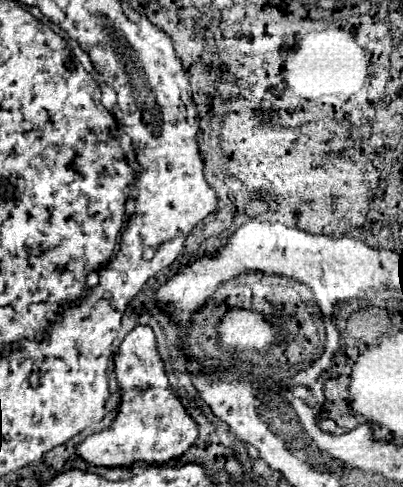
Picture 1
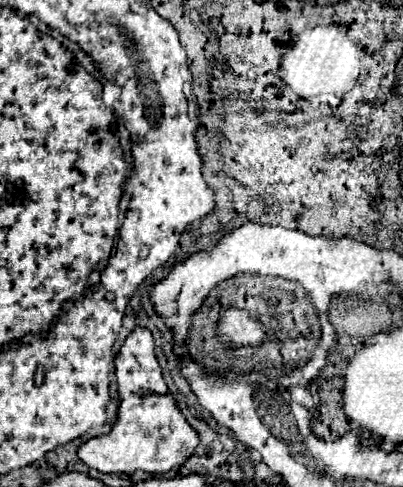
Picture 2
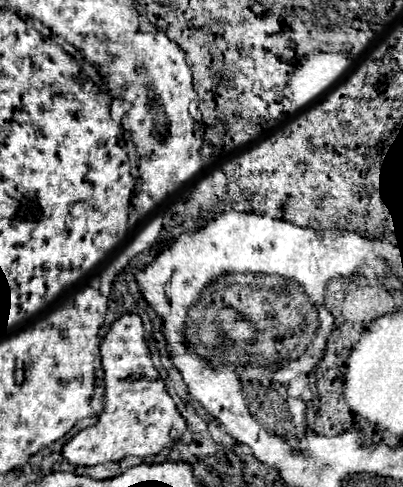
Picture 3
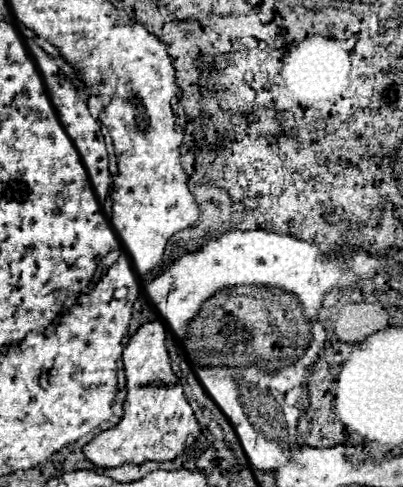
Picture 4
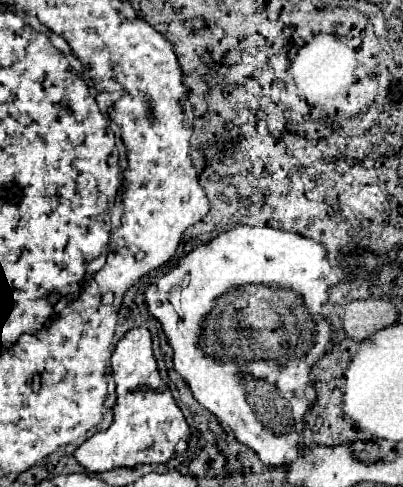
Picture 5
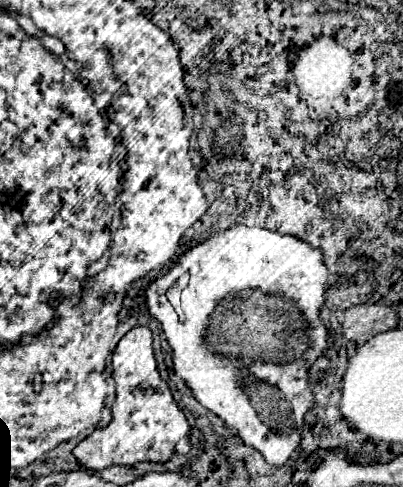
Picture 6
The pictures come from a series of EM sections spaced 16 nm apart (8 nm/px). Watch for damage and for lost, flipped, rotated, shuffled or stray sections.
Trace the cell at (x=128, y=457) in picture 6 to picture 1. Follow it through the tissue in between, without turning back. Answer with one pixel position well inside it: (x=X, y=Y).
(x=152, y=428)

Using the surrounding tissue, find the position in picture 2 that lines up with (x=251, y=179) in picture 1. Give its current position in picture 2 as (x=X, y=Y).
(x=253, y=183)

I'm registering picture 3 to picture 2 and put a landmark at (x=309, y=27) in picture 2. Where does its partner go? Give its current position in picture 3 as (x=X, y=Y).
(x=318, y=50)

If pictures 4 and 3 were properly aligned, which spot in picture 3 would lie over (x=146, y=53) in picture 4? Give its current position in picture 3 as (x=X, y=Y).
(x=167, y=61)

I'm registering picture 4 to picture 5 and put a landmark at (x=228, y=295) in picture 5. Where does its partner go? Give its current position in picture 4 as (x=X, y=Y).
(x=218, y=299)

